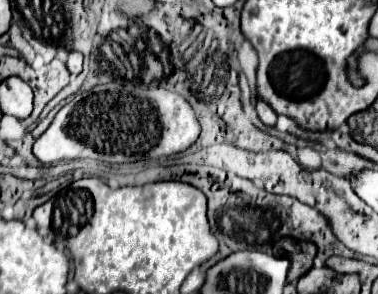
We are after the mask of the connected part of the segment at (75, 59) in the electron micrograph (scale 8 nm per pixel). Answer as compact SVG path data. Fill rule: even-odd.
M69 51L69 59L65 61L65 67L69 69L71 75L79 75L81 73L81 63L83 63L83 55L77 51Z

